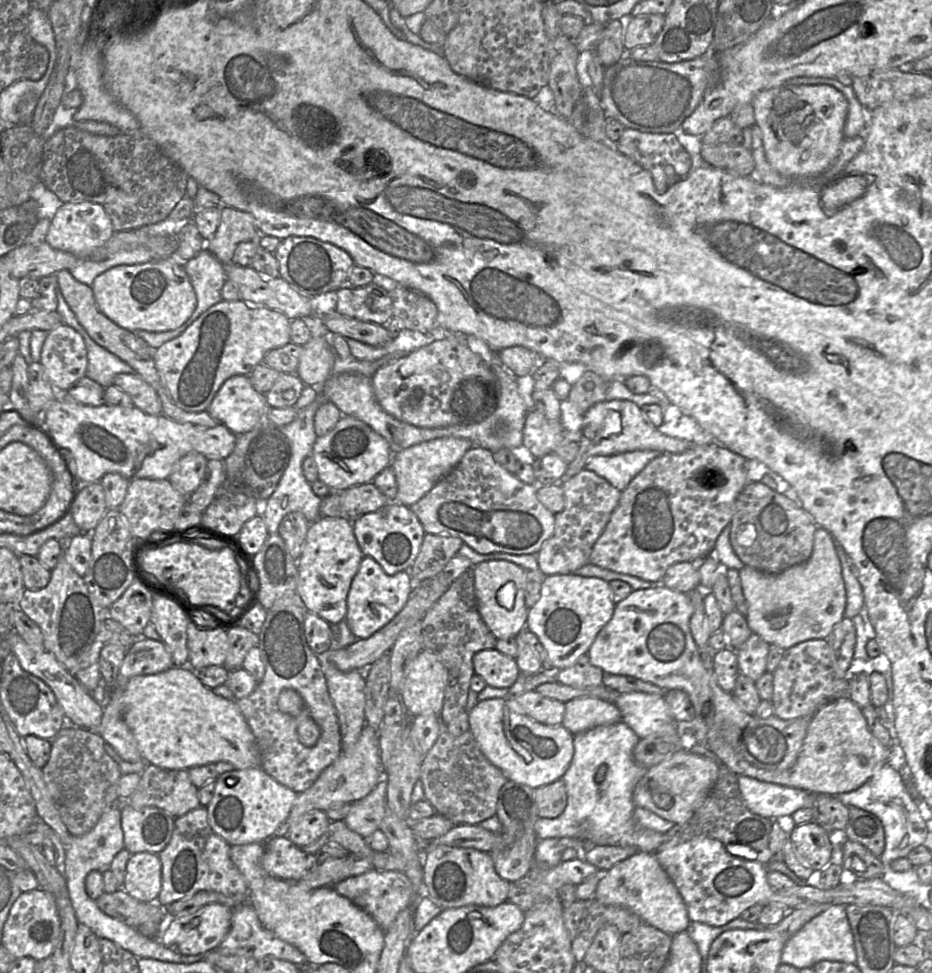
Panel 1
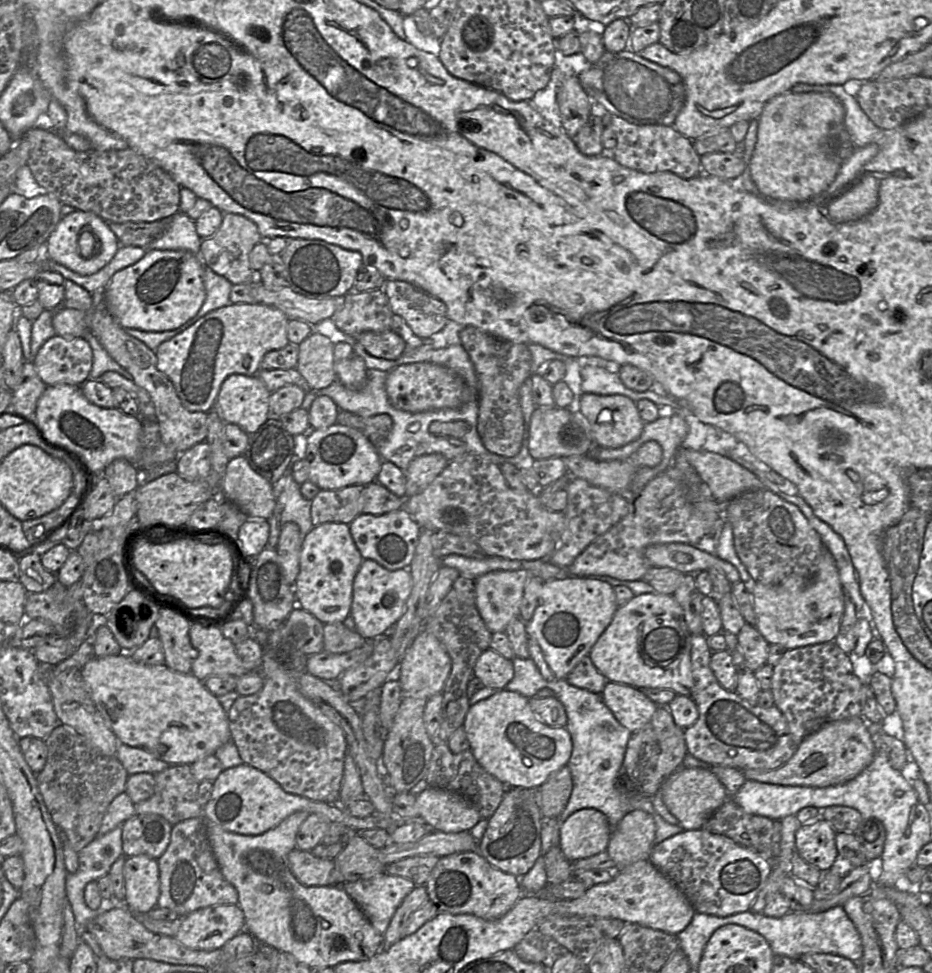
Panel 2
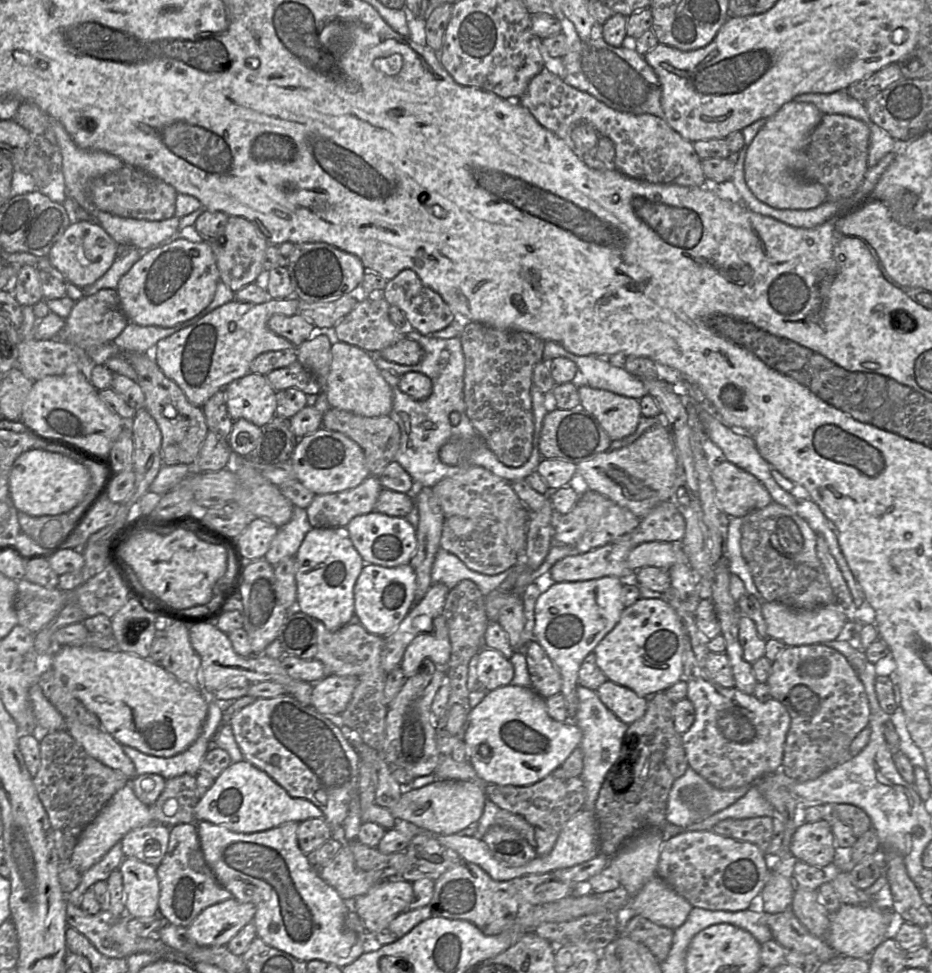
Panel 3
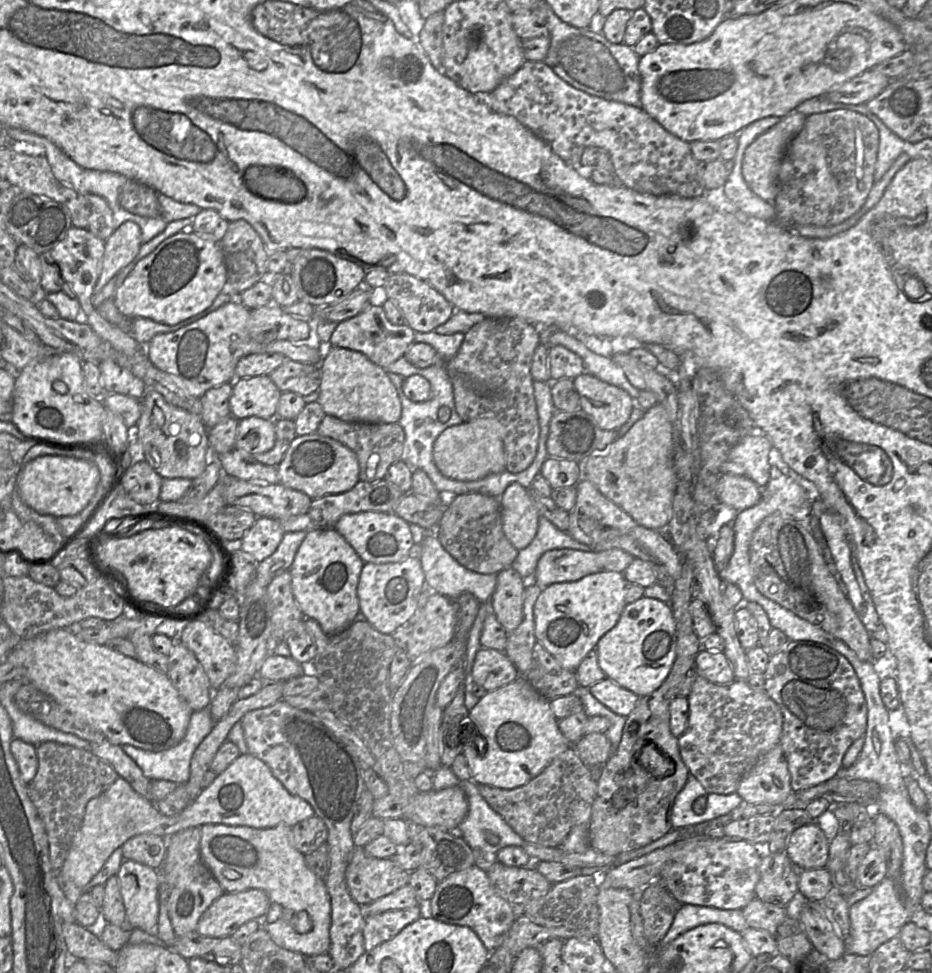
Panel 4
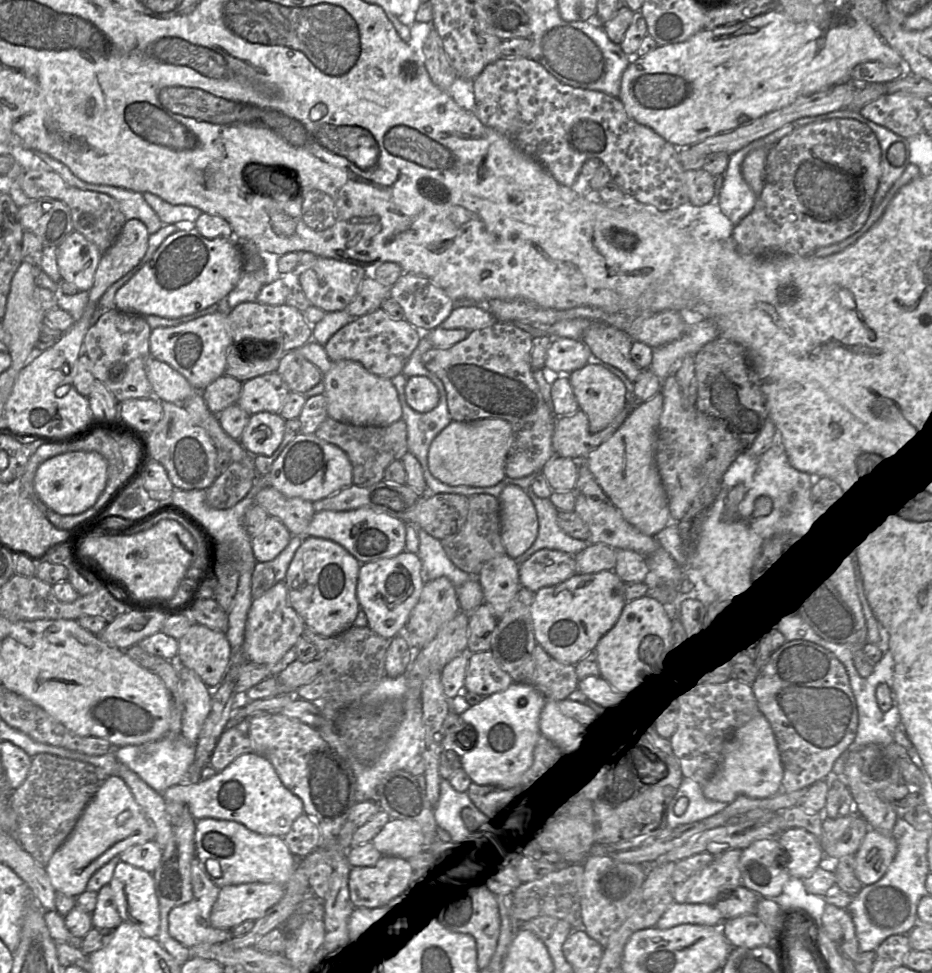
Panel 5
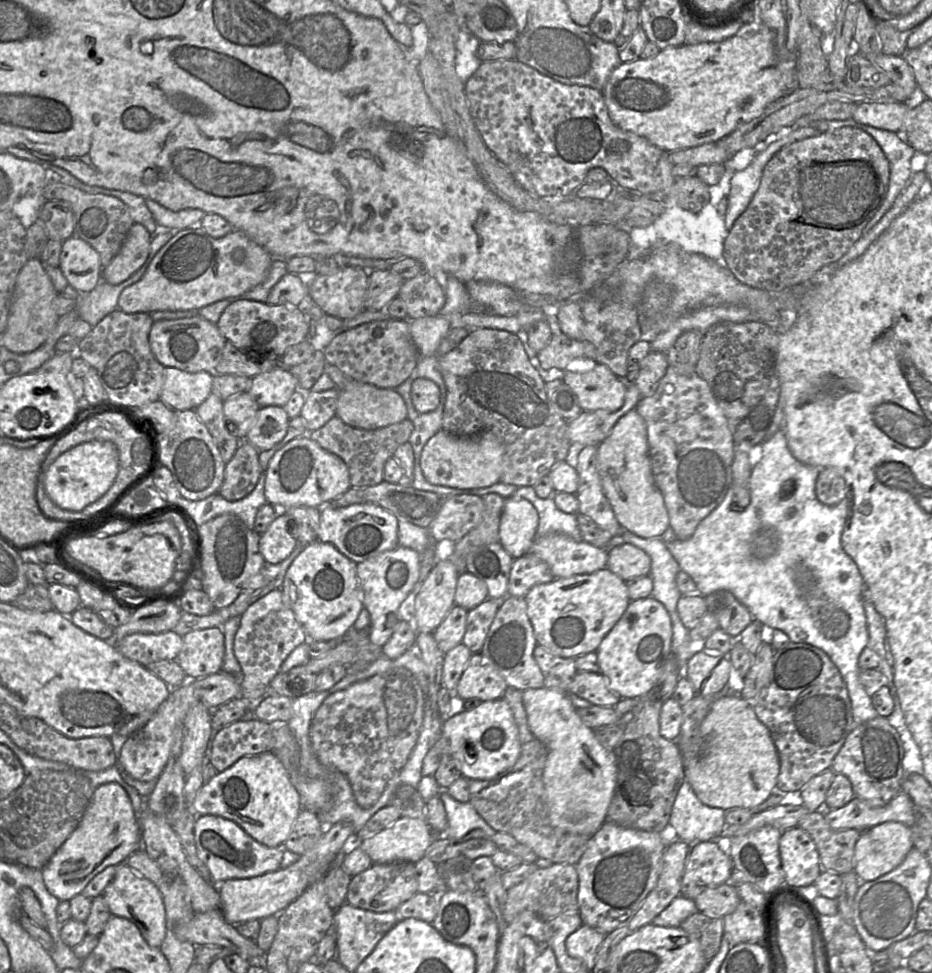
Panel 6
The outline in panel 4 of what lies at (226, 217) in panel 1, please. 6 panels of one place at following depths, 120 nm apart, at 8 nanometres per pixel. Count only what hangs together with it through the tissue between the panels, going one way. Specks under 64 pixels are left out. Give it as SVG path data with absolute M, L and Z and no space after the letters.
M229 222L219 245L227 270L226 290L230 294L241 294L257 282L268 280L269 253L248 222Z

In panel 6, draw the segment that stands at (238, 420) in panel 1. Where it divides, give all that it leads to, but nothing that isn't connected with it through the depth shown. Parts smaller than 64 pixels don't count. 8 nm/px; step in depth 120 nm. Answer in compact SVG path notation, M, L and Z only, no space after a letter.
M280 364L252 378L249 393L260 408L267 406L283 407L292 394L298 390L295 376Z

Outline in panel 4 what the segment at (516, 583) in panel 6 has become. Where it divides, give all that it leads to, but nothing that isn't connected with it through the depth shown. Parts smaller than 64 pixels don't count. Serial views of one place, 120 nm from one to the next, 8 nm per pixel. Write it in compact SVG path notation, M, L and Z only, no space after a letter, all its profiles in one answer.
M553 549L539 558L532 581L546 587L576 581L601 570L598 550Z

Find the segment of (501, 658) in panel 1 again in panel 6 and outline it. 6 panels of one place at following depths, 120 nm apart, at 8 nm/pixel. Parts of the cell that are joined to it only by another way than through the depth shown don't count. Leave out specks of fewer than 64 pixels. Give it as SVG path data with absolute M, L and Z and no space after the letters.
M478 652L471 655L453 694L458 695L463 700L478 698L481 701L491 701L502 698L507 687L508 685L497 669Z

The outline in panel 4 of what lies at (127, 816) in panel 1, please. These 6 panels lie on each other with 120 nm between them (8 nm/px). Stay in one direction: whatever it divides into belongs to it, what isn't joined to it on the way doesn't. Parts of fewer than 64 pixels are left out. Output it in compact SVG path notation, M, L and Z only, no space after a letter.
M139 834L128 839L121 847L123 858L154 869L160 869L167 849L167 840L154 834Z

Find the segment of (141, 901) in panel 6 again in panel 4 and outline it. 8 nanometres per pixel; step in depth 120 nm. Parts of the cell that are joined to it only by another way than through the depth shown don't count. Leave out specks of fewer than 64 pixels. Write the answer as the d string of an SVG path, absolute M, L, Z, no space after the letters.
M124 859L117 872L126 920L135 929L156 935L159 915L159 872Z

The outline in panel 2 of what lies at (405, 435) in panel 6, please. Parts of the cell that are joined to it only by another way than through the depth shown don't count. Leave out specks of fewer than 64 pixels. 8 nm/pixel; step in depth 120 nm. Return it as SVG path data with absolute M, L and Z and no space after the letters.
M340 410L337 415L336 424L361 431L377 449L377 446L390 434L393 421L388 414L361 417L351 412Z

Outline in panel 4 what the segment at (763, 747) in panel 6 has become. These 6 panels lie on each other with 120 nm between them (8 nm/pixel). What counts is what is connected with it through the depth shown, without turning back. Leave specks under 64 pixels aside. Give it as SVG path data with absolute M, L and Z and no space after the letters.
M780 743L758 760L741 780L736 791L745 803L768 803L772 805L788 805L792 792L790 773Z

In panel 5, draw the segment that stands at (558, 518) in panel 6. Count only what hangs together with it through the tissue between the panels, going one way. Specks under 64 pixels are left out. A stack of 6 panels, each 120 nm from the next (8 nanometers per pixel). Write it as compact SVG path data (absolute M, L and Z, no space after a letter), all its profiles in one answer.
M533 473L521 478L513 478L516 486L527 491L532 500L538 517L538 533L535 541L520 557L515 559L518 564L525 561L534 552L540 549L553 549L569 554L576 554L588 545L586 540L574 538L564 532L557 522L559 510L549 498L540 498L531 490L531 483L539 473Z

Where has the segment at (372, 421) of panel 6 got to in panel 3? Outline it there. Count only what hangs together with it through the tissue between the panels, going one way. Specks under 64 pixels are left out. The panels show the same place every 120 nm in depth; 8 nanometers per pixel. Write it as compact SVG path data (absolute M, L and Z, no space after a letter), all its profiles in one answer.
M337 341L331 348L330 371L323 388L331 408L364 417L387 416L392 410L393 389L381 375L374 358L365 350Z

